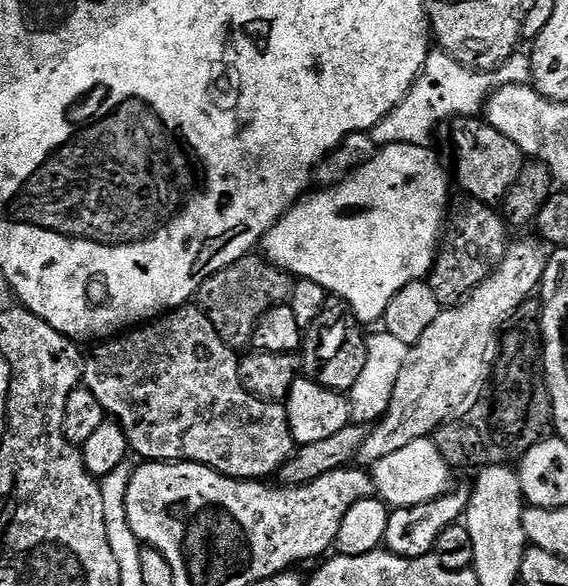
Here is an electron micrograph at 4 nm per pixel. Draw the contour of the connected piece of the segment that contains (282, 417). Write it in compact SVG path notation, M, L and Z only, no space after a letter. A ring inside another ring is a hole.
M179 308L149 324L139 325L131 329L125 336L114 336L109 340L102 340L91 354L87 353L84 358L84 386L100 400L100 408L124 432L127 447L139 454L139 459L152 462L195 462L201 466L212 468L229 478L240 478L243 480L266 480L269 474L277 475L282 465L295 453L296 443L290 434L286 413L281 405L273 402L265 402L256 396L252 396L242 386L238 375L238 358L235 351L224 339L218 335L216 328L206 319L206 315L197 308Z

